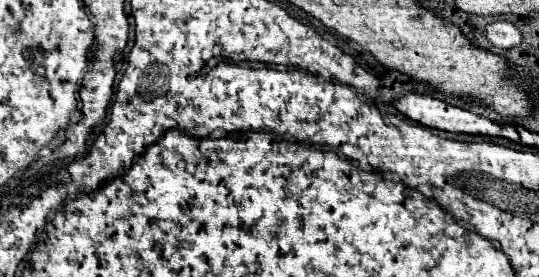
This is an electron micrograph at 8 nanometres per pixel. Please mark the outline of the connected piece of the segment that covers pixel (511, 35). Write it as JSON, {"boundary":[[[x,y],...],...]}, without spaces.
{"boundary":[[[499,19],[499,21],[493,21],[487,25],[487,39],[497,49],[511,49],[521,43],[521,31],[517,29],[515,23]]]}

